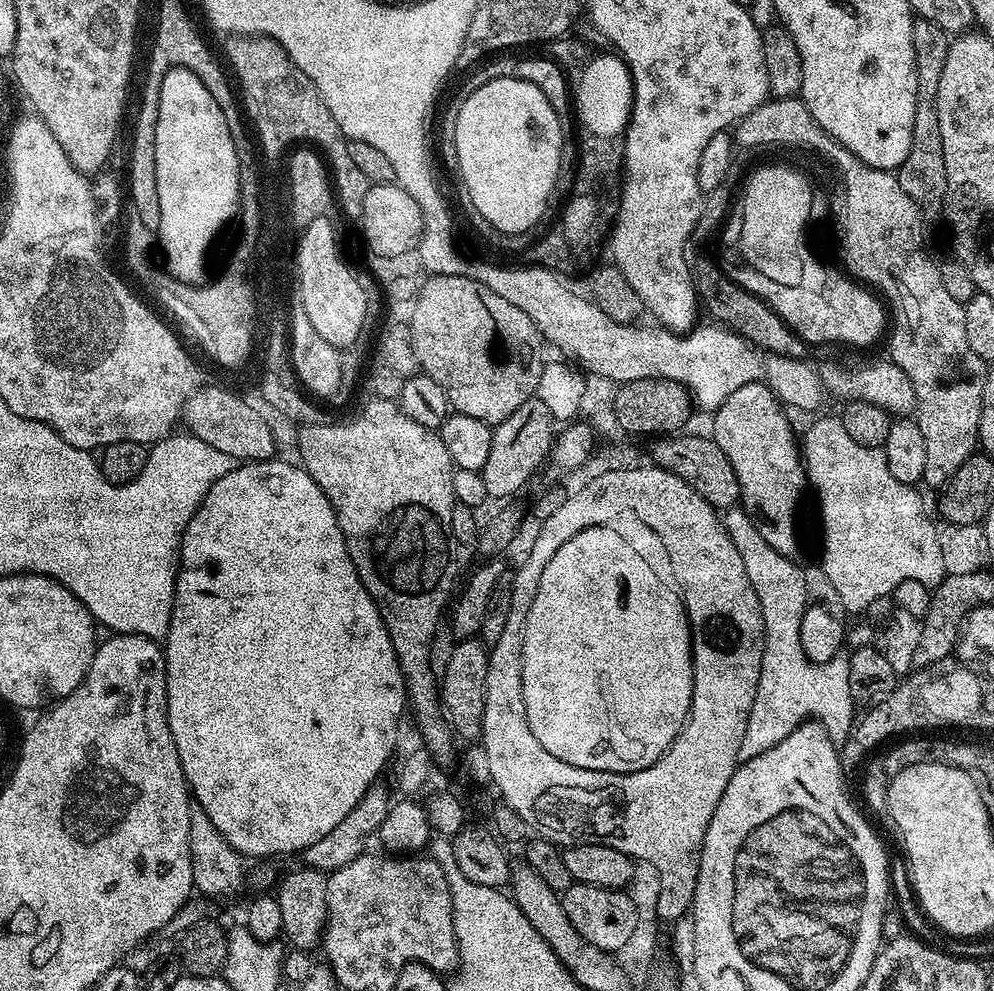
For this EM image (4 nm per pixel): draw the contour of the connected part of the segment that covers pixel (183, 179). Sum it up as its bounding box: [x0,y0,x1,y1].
[154,67,242,286]

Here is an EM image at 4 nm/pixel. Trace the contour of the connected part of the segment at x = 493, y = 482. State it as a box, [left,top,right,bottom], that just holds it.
[479,398,554,497]

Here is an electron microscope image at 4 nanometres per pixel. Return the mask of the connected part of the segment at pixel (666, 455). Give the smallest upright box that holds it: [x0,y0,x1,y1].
[651,434,740,510]

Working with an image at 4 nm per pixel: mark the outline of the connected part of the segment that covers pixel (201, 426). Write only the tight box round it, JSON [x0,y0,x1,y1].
[182,384,277,462]

